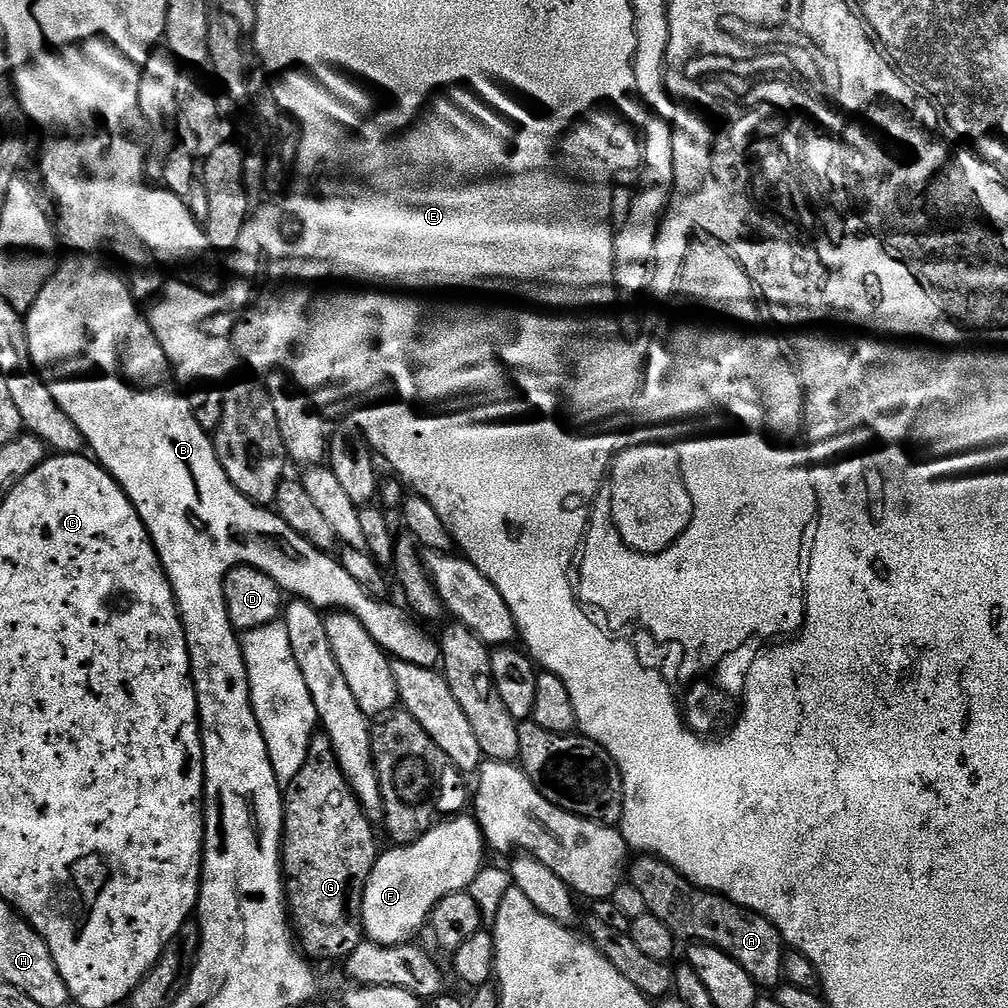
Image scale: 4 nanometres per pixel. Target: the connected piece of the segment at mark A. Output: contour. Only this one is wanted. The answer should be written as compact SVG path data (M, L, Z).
M637 855L631 861L626 876L634 890L642 894L647 915L658 918L658 922L669 928L673 936L684 942L709 944L730 954L730 958L734 958L734 962L738 962L738 966L750 974L757 989L775 990L780 987L784 978L782 962L786 945L778 930L765 916L739 908L735 902L716 892L697 888L659 856Z

